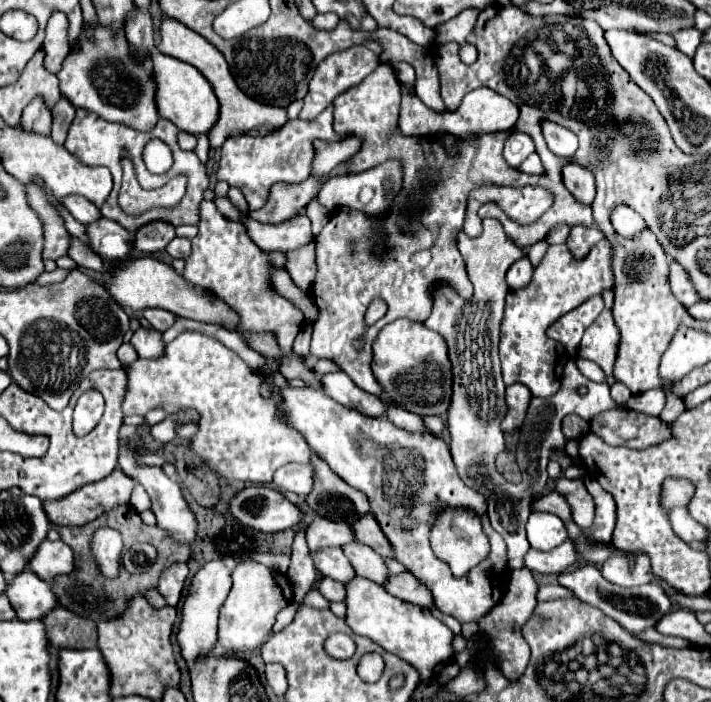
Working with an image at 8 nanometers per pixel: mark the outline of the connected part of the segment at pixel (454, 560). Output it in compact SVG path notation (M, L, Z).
M445 508L445 512L439 514L437 522L431 528L431 548L437 554L437 558L445 560L451 566L451 572L461 578L465 576L473 566L483 562L489 554L489 538L483 532L481 518L469 510L469 508Z

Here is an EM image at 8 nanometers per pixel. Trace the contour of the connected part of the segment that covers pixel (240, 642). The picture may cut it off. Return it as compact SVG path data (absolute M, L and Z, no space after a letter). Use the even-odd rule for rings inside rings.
M241 562L233 570L233 588L221 606L219 640L215 644L217 656L239 656L243 650L261 646L275 624L275 616L293 600L291 582L285 574L269 570L259 562Z

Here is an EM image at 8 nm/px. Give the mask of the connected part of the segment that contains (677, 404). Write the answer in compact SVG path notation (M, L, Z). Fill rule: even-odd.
M671 392L671 400L665 404L665 408L663 408L663 412L661 412L661 420L665 420L665 422L673 422L681 412L685 410L685 404L683 404L683 398L679 398L677 394L673 394Z

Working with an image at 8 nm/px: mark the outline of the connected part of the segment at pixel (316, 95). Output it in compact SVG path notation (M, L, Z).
M363 44L361 46L353 46L347 48L345 52L335 52L333 56L327 56L319 66L317 72L311 79L308 86L308 92L304 97L304 106L299 112L301 120L313 120L315 116L319 116L331 102L335 96L339 96L341 92L349 90L351 86L359 84L365 76L369 76L375 68L379 66L379 56L371 50L367 50Z

